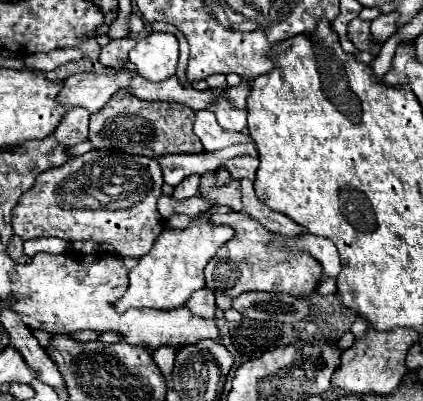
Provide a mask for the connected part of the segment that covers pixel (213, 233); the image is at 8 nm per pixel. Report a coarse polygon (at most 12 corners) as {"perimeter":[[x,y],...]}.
{"perimeter":[[194,220],[164,228],[116,310],[176,310],[234,236]]}

